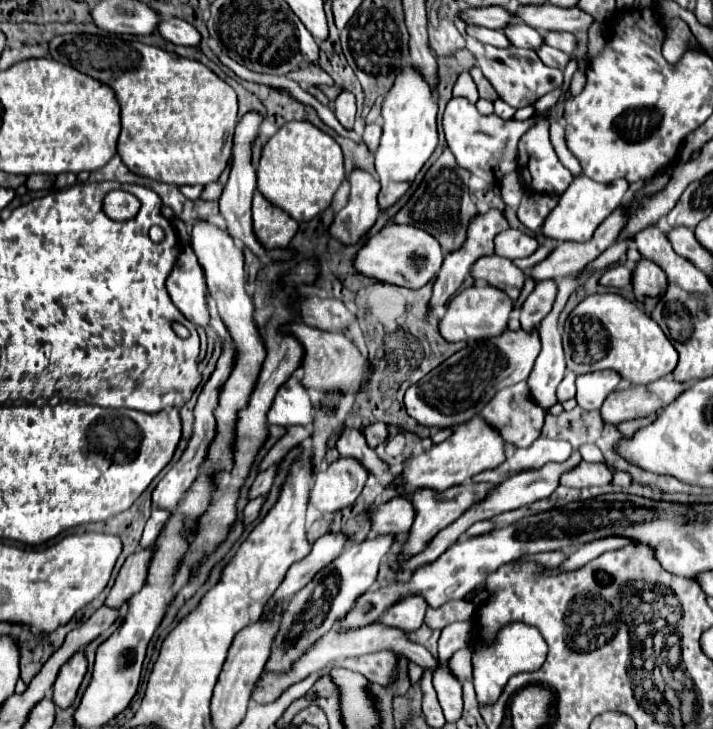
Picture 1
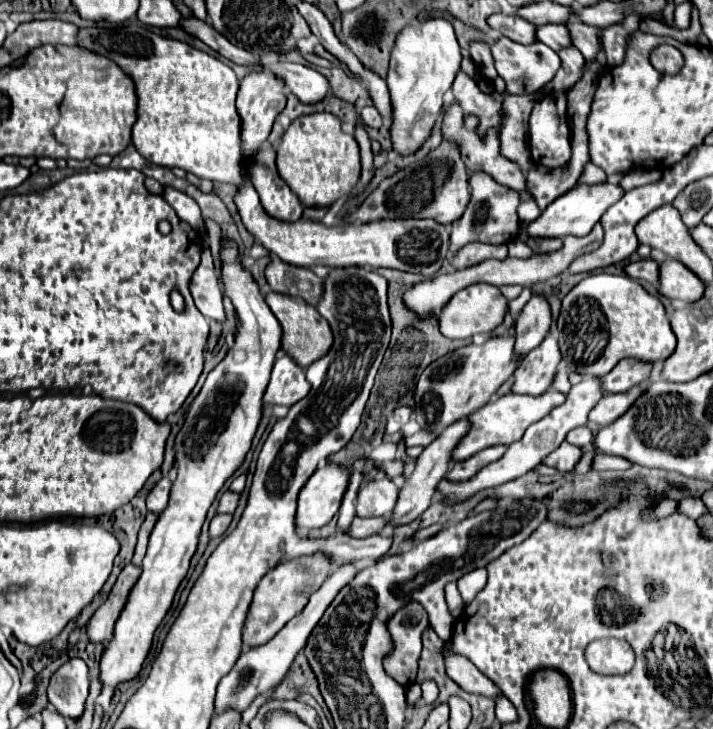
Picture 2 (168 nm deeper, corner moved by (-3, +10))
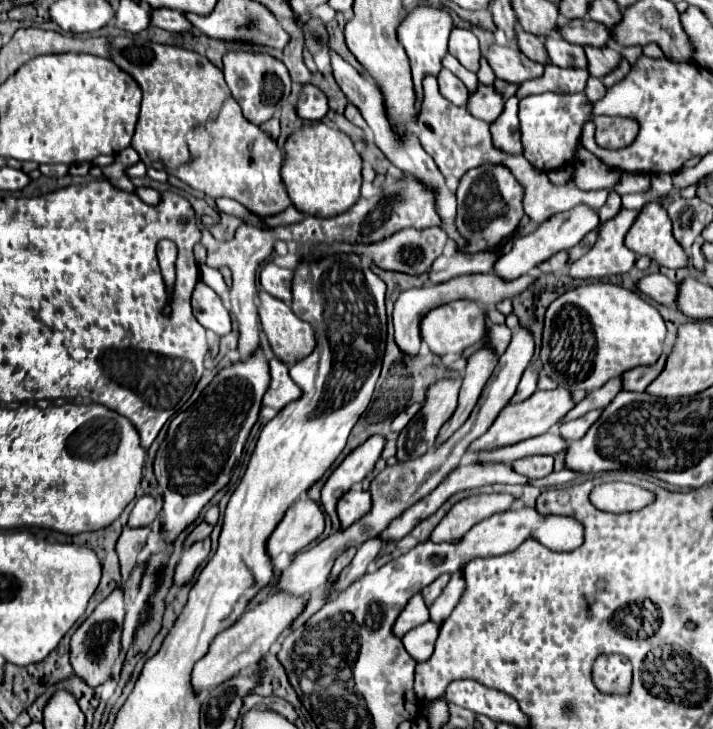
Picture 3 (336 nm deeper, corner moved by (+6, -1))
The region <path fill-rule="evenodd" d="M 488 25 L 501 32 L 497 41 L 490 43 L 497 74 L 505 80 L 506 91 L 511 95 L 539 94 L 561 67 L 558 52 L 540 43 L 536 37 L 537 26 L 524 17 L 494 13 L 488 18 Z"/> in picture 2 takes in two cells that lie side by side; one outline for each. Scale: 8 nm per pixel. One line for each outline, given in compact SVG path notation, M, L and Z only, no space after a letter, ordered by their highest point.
M494 13L488 18L488 25L501 32L501 36L507 37L516 43L532 44L537 40L537 26L524 17L507 15L507 13Z
M501 36L497 41L490 43L490 50L497 74L505 80L506 91L511 95L541 93L542 87L553 79L561 67L558 52L539 41L522 44Z

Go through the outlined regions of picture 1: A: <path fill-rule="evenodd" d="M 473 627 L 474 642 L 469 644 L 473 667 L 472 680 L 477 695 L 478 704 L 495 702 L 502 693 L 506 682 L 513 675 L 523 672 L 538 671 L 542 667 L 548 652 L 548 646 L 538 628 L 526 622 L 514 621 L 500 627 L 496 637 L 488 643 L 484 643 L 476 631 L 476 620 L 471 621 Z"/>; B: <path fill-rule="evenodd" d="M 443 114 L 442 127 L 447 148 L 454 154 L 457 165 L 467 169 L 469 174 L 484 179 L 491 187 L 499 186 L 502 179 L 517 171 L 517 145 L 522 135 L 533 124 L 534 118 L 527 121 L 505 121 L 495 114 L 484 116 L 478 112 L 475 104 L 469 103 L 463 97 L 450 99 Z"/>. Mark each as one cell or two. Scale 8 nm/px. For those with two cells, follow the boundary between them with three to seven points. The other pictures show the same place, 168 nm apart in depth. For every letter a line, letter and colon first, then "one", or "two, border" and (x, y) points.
A: one
B: one

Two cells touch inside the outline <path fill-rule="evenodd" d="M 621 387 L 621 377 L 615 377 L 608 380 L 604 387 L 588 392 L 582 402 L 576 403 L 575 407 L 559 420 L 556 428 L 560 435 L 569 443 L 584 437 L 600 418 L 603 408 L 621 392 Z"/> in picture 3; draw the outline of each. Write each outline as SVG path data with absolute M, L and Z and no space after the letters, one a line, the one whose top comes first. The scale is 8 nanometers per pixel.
M615 377L608 380L608 382L604 384L604 387L591 390L586 394L586 398L584 398L582 402L576 403L575 407L572 407L571 411L569 411L566 416L563 416L563 419L559 420L556 428L562 424L566 424L566 422L581 418L591 410L603 410L612 400L615 400L615 396L621 392L621 387L621 377Z
M591 410L581 418L566 422L566 424L558 427L560 435L565 438L569 443L575 440L580 440L588 433L588 430L601 416L603 410Z

